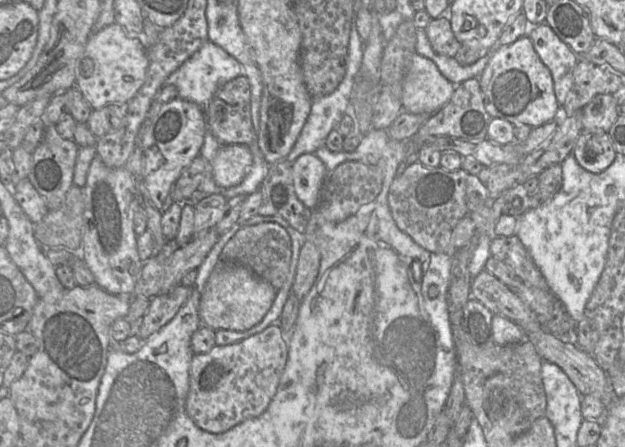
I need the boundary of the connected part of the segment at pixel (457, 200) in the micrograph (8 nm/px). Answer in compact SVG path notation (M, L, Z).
M417 161L394 178L388 192L388 205L397 227L419 246L433 253L454 256L458 249L452 245L452 231L469 214L466 196L472 192L490 200L486 185L477 175L471 175L464 169L448 171L441 166L426 167Z

